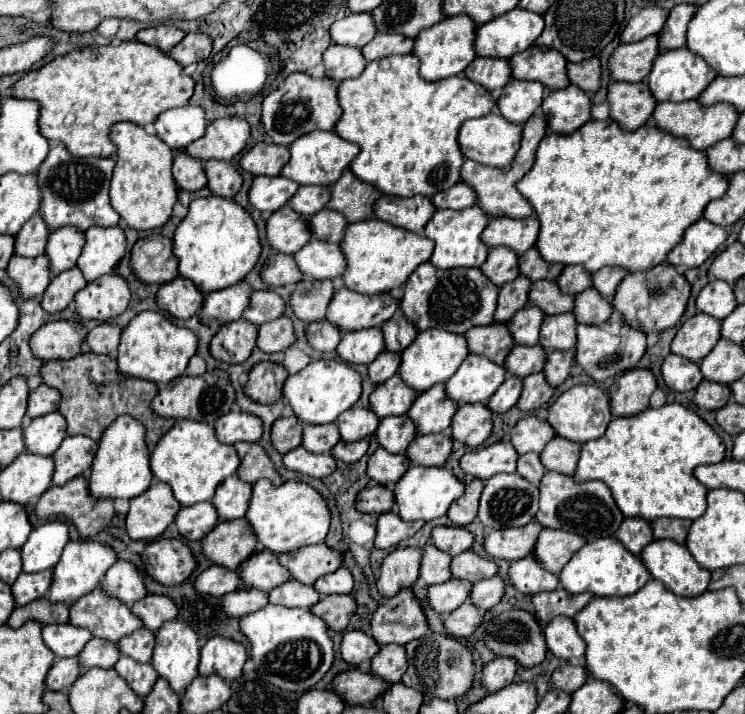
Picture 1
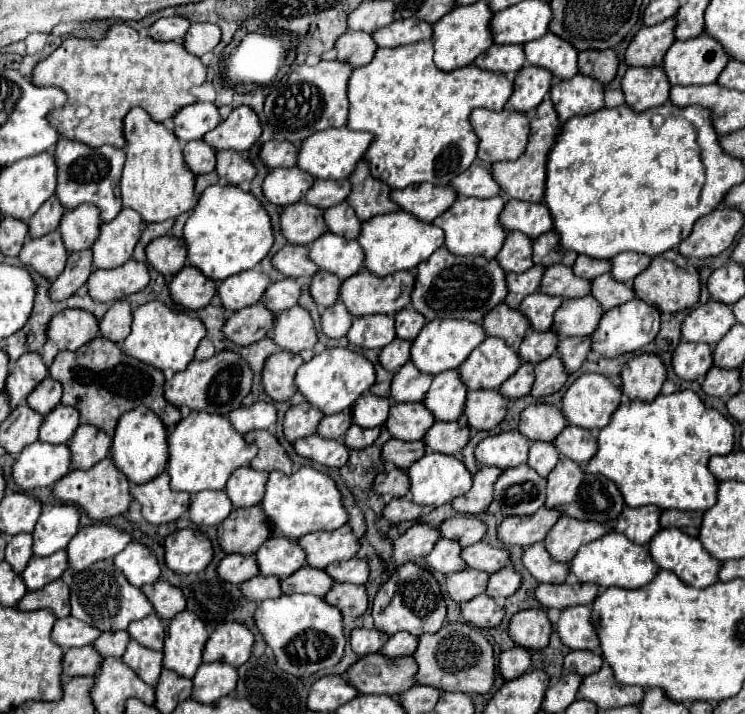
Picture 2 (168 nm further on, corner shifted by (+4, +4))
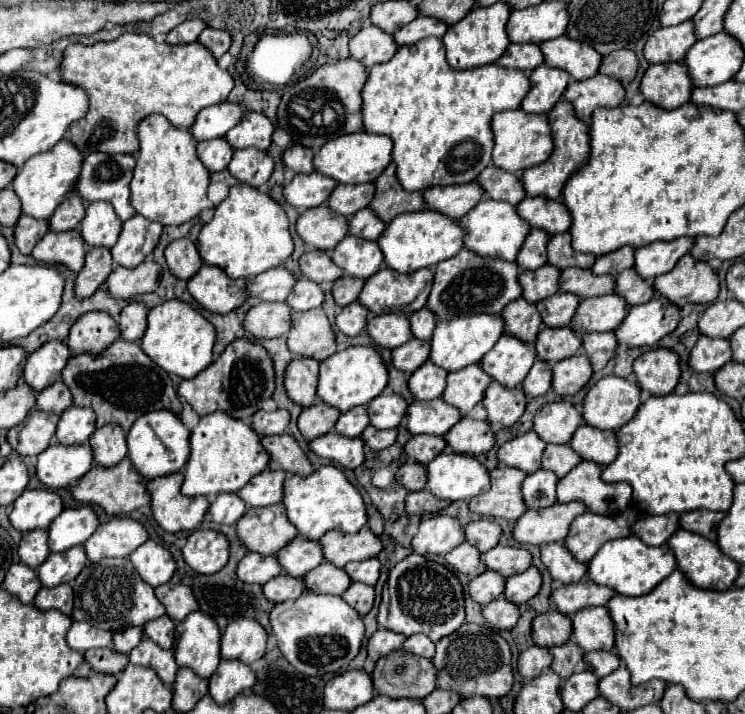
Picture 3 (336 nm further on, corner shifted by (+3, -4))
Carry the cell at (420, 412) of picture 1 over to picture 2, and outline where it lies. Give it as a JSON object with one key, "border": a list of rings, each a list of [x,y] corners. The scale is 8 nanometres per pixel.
{"border":[[[449,369],[449,373],[433,377],[431,389],[423,401],[433,411],[437,421],[457,421],[463,415],[465,397],[467,387],[461,381],[459,369]]]}

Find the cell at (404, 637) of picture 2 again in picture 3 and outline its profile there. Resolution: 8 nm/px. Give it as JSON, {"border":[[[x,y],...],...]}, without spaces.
{"border":[[[416,633],[416,635],[410,635],[406,641],[404,641],[404,651],[408,653],[414,653],[414,655],[420,655],[420,657],[432,657],[434,655],[434,643],[422,635],[422,633]]]}

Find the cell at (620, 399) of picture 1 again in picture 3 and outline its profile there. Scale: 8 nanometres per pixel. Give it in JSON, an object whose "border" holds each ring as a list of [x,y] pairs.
{"border":[[[670,349],[646,351],[634,361],[634,373],[642,391],[658,397],[668,395],[680,379],[678,355]]]}

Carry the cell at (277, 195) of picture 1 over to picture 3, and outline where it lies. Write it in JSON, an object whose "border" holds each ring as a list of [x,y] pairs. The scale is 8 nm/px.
{"border":[[[318,173],[296,175],[288,185],[284,185],[284,199],[296,209],[312,209],[326,201],[334,185],[336,181],[320,177]]]}

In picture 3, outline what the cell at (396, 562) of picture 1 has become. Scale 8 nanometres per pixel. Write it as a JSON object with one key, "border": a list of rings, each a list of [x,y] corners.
{"border":[[[434,515],[422,519],[416,537],[412,539],[412,551],[418,555],[444,555],[464,541],[462,525],[446,515]]]}

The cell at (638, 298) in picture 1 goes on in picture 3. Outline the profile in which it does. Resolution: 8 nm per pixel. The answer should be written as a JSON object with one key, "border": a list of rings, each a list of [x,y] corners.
{"border":[[[684,255],[672,271],[654,279],[654,291],[676,307],[686,303],[708,305],[718,297],[718,277],[704,263]]]}

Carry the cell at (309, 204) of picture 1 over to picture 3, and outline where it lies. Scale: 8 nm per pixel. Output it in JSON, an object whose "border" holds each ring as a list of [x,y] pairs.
{"border":[[[362,183],[362,185],[338,185],[330,193],[326,207],[334,213],[340,213],[344,217],[352,217],[356,211],[364,209],[370,203],[370,197],[374,197],[374,185]]]}

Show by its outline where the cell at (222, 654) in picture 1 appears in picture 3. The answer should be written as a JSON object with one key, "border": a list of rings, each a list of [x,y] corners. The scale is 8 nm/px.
{"border":[[[252,619],[232,621],[222,633],[220,641],[220,657],[224,661],[240,661],[244,665],[252,665],[266,651],[266,631],[260,623]]]}

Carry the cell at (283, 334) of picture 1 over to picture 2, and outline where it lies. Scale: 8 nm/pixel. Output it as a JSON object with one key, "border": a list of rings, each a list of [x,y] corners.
{"border":[[[295,305],[285,309],[275,319],[273,341],[291,353],[299,353],[303,349],[313,349],[317,343],[317,329],[315,323],[303,307]]]}

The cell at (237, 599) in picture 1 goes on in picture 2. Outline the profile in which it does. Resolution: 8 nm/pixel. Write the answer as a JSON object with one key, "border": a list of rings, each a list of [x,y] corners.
{"border":[[[257,575],[241,585],[241,591],[251,601],[265,601],[271,597],[281,597],[281,579]]]}

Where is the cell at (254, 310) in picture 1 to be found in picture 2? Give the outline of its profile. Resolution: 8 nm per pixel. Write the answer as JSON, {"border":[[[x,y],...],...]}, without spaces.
{"border":[[[283,279],[279,283],[273,283],[267,293],[263,295],[261,303],[265,303],[269,309],[273,309],[273,313],[281,313],[283,309],[289,309],[293,305],[299,303],[301,297],[301,283],[297,279]]]}

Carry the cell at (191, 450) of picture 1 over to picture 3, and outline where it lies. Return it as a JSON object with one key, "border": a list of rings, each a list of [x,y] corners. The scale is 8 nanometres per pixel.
{"border":[[[214,411],[206,417],[200,417],[200,423],[190,433],[190,457],[184,469],[182,495],[196,497],[236,493],[268,465],[268,459],[270,455],[264,453],[260,437],[250,431],[248,423],[232,419],[222,411]]]}

